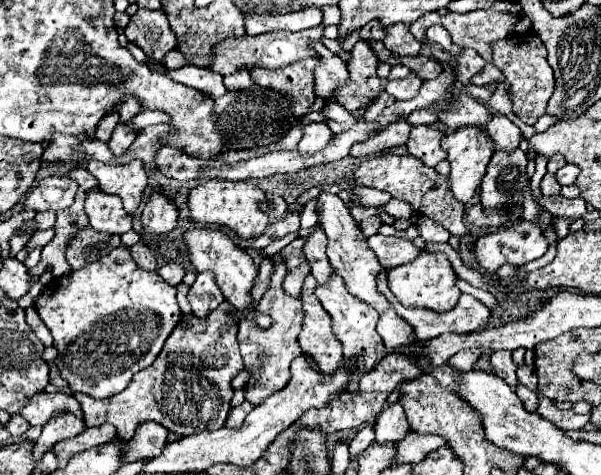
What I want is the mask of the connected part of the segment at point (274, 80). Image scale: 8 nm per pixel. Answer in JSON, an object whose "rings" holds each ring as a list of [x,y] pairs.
{"rings":[[[304,58],[286,68],[268,70],[268,68],[254,66],[248,72],[258,86],[286,92],[292,98],[290,110],[294,112],[294,116],[302,116],[310,112],[310,106],[314,102],[314,68],[316,66],[318,66],[318,58]]]}

